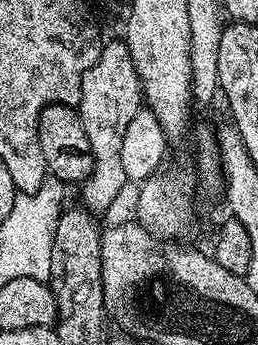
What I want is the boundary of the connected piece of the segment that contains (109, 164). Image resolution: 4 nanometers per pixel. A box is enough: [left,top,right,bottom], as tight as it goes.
[78,42,144,213]

